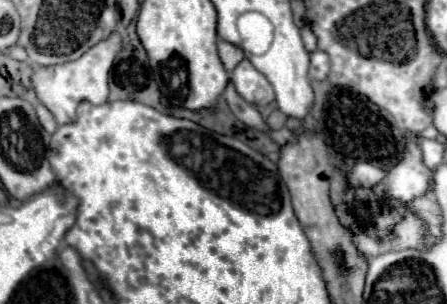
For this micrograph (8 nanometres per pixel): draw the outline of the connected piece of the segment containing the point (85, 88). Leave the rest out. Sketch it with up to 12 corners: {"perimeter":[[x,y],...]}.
{"perimeter":[[121,34],[97,42],[79,60],[39,66],[31,90],[57,124],[77,104],[103,104]]}

